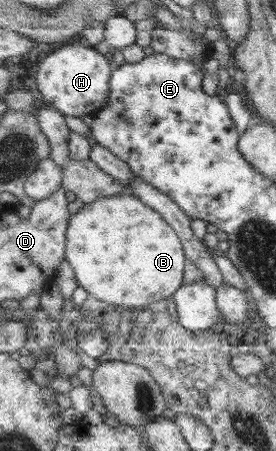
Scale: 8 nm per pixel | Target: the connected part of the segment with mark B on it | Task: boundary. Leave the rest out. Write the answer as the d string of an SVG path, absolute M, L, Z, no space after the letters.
M133 195L107 196L84 207L72 215L67 232L66 260L74 270L75 279L88 294L132 309L143 309L152 302L171 298L183 286L187 256L181 237L165 221L157 209Z

